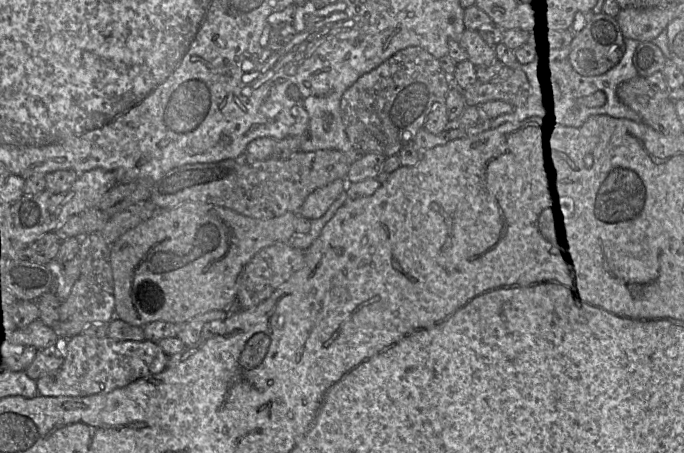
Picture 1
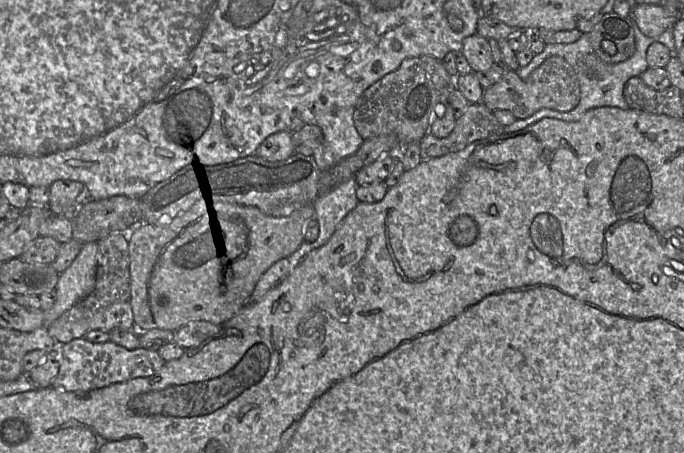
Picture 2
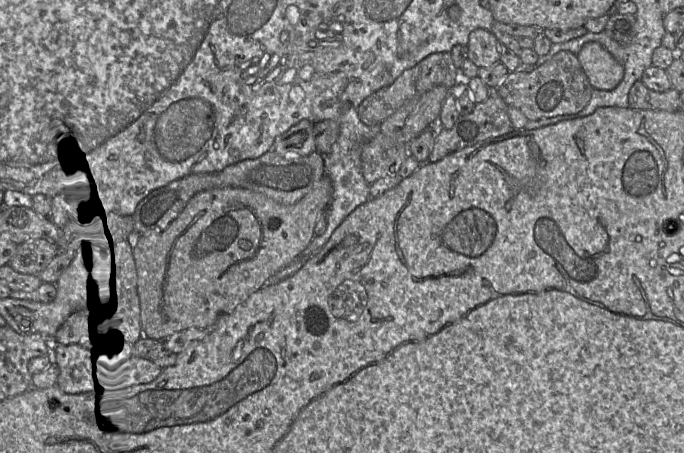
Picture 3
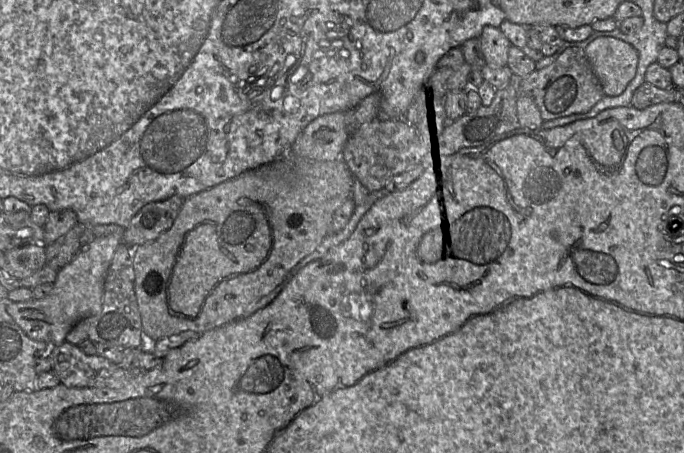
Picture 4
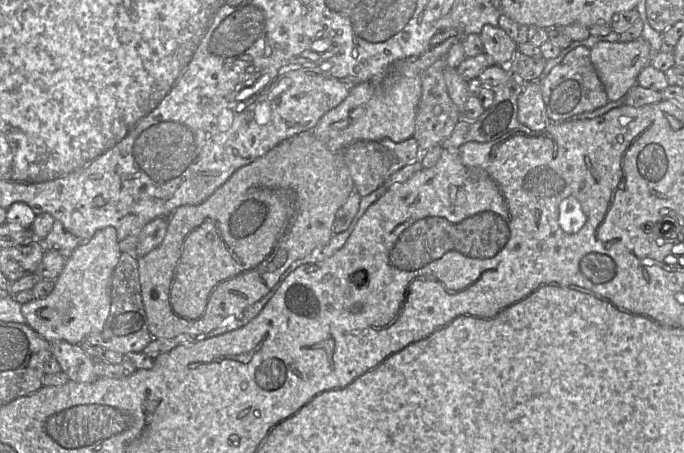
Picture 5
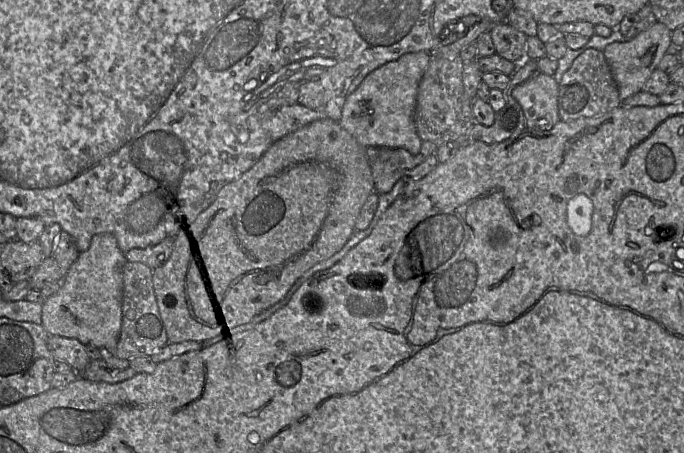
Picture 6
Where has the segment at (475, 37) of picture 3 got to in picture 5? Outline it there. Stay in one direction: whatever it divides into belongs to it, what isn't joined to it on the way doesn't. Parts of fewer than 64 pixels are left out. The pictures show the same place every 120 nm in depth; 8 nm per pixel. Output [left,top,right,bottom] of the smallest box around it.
[480,25,518,66]

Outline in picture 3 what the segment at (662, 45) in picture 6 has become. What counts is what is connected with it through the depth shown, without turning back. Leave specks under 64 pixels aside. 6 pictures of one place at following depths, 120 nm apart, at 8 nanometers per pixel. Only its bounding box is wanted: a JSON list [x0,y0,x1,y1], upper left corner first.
[577,42,623,90]

